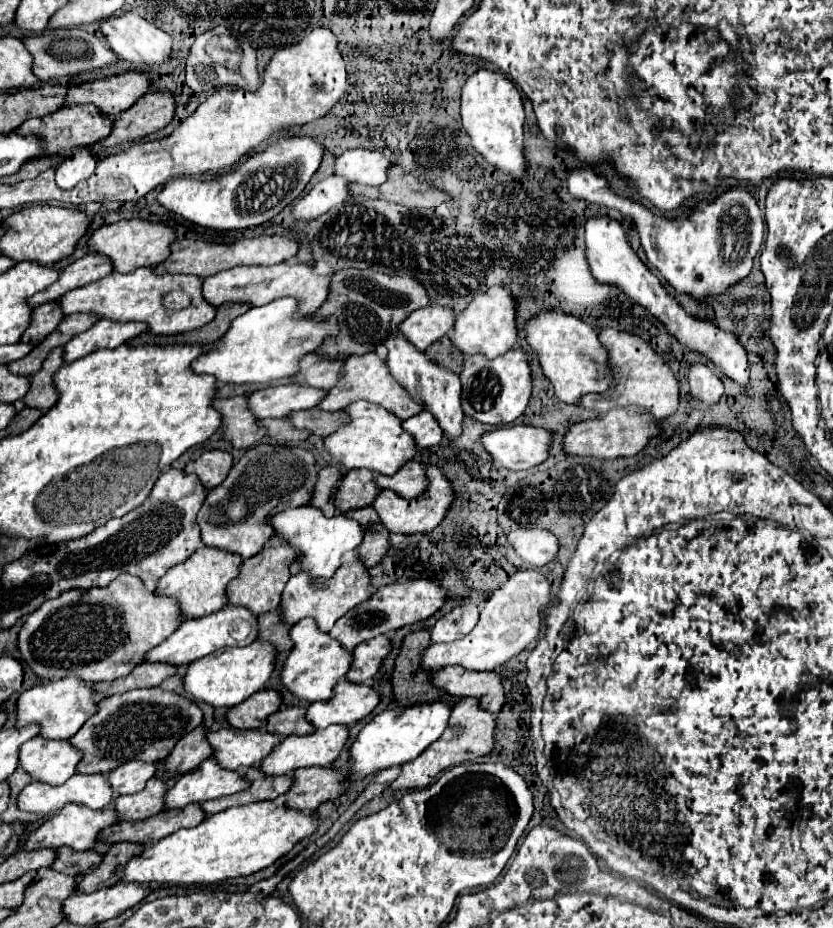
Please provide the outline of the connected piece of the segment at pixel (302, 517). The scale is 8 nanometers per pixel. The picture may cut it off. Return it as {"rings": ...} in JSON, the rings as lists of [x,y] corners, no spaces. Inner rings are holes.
{"rings":[[[313,506],[289,508],[281,514],[275,514],[271,518],[271,526],[275,532],[273,536],[283,538],[297,550],[297,568],[309,572],[311,578],[323,578],[323,580],[329,580],[341,566],[341,556],[349,550],[355,550],[363,540],[363,530],[355,520],[349,520],[341,514],[325,518],[321,510]]]}

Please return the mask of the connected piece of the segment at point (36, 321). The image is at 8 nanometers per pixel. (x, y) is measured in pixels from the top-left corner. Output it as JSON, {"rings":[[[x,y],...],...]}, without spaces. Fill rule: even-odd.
{"rings":[[[47,302],[37,308],[33,308],[33,320],[29,324],[29,330],[21,336],[19,342],[33,342],[39,344],[41,338],[45,338],[49,332],[55,330],[55,326],[61,322],[63,312],[57,306],[57,302]]]}

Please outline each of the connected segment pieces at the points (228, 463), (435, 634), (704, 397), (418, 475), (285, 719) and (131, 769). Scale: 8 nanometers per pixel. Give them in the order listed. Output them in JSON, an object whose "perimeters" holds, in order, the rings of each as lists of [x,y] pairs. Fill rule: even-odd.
{"perimeters":[[[[209,450],[209,452],[203,452],[197,460],[189,462],[185,466],[185,472],[187,474],[197,474],[201,484],[207,490],[211,490],[227,478],[227,472],[229,472],[231,466],[233,466],[233,456],[229,452]]],[[[461,604],[439,618],[431,630],[431,642],[455,642],[467,636],[479,620],[479,606]]],[[[695,364],[691,368],[689,386],[691,386],[691,396],[707,406],[717,404],[719,398],[723,396],[723,382],[705,364]]],[[[409,460],[393,476],[377,476],[377,486],[383,490],[393,490],[401,498],[417,498],[427,488],[425,470],[417,460]]],[[[283,708],[267,718],[265,728],[271,734],[279,734],[281,738],[291,734],[307,736],[315,732],[315,728],[305,720],[305,708]]],[[[133,760],[133,762],[127,762],[119,768],[115,768],[113,772],[109,772],[107,780],[109,780],[115,796],[135,794],[145,788],[147,780],[155,774],[155,770],[157,770],[155,764]]]]}

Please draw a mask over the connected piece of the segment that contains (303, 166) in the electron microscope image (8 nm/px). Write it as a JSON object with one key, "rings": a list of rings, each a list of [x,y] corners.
{"rings":[[[285,138],[285,140],[277,140],[273,142],[269,148],[265,148],[263,152],[255,154],[253,158],[249,158],[247,162],[239,164],[237,170],[229,172],[227,176],[215,178],[211,182],[207,180],[189,180],[189,178],[177,178],[173,182],[167,182],[163,186],[163,190],[159,192],[157,200],[163,208],[167,208],[169,212],[197,224],[203,228],[211,228],[211,230],[245,230],[245,228],[253,228],[259,224],[269,222],[271,218],[275,218],[287,204],[291,204],[295,198],[299,198],[299,194],[305,190],[307,182],[311,180],[313,172],[319,168],[321,164],[321,156],[323,156],[323,146],[311,138]]]}

